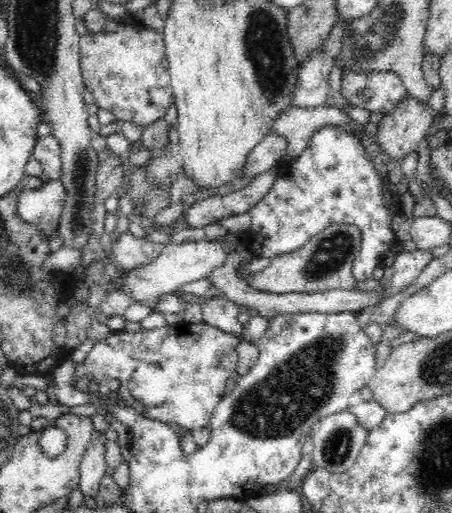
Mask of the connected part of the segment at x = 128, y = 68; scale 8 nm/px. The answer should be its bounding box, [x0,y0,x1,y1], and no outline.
[80,23,175,126]

